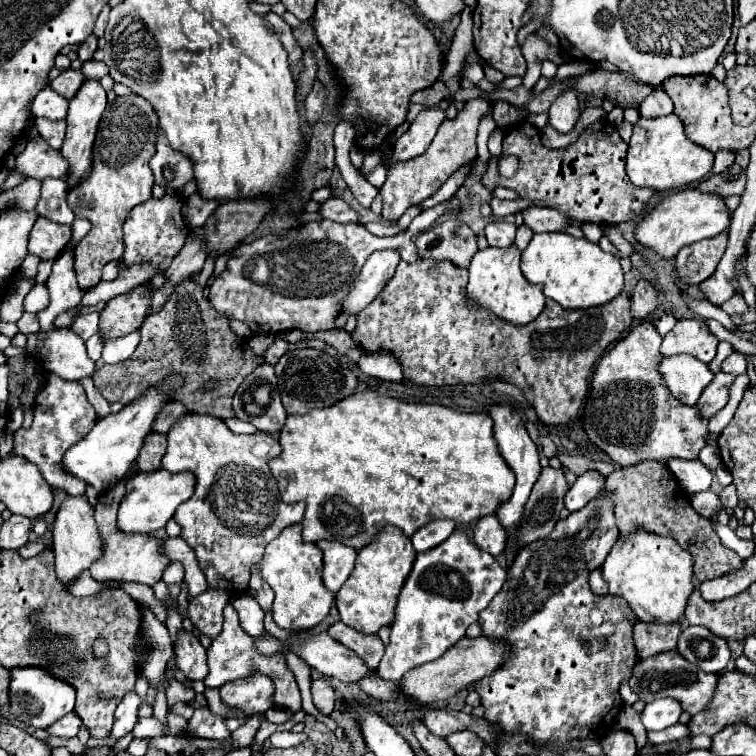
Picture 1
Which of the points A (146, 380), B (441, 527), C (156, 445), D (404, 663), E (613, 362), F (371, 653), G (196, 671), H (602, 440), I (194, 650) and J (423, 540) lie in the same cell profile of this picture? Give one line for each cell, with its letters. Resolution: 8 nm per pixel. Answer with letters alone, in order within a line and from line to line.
A
B J
C
D
E H
F
G I

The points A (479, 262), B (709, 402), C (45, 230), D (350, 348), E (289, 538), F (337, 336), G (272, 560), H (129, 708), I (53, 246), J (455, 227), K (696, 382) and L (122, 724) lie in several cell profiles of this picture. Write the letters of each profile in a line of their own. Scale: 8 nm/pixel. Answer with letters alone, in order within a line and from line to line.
A
B
C I
D F
E G
H L
J
K

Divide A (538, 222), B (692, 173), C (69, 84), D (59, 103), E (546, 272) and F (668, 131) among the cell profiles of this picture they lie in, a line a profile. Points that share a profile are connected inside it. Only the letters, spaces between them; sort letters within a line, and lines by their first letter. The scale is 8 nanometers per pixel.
A
B F
C
D
E

